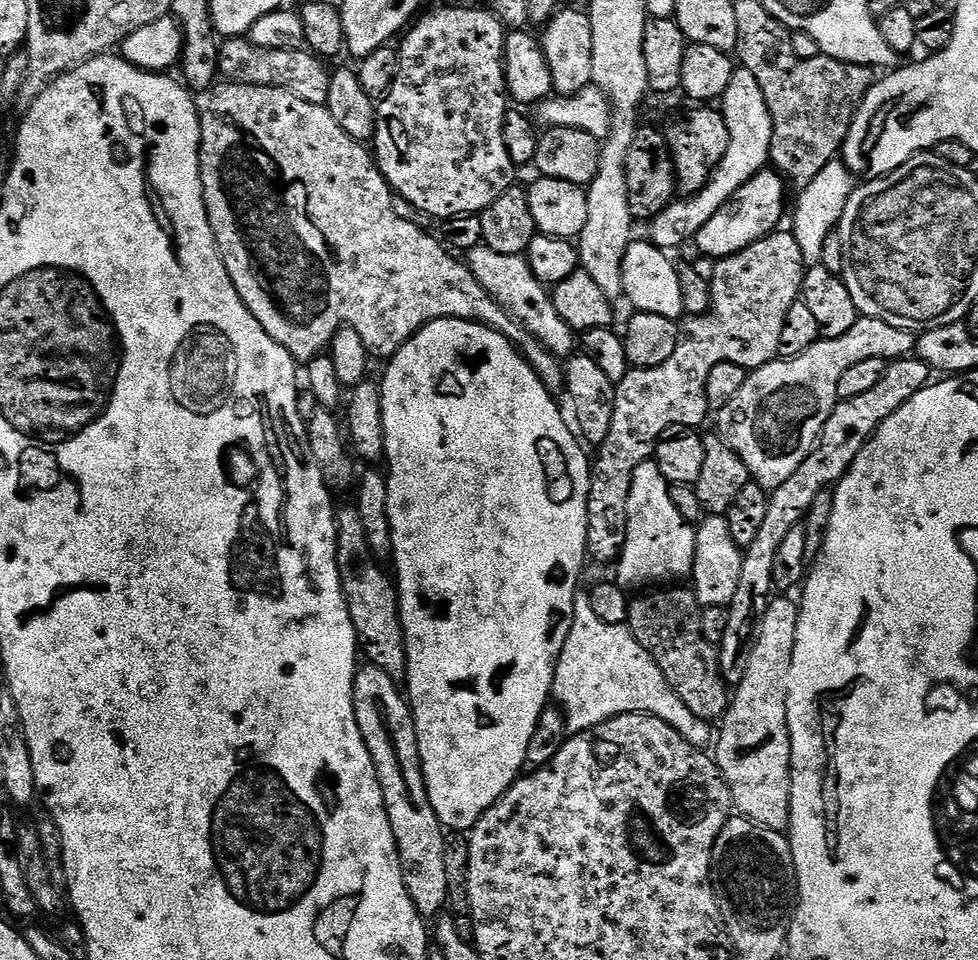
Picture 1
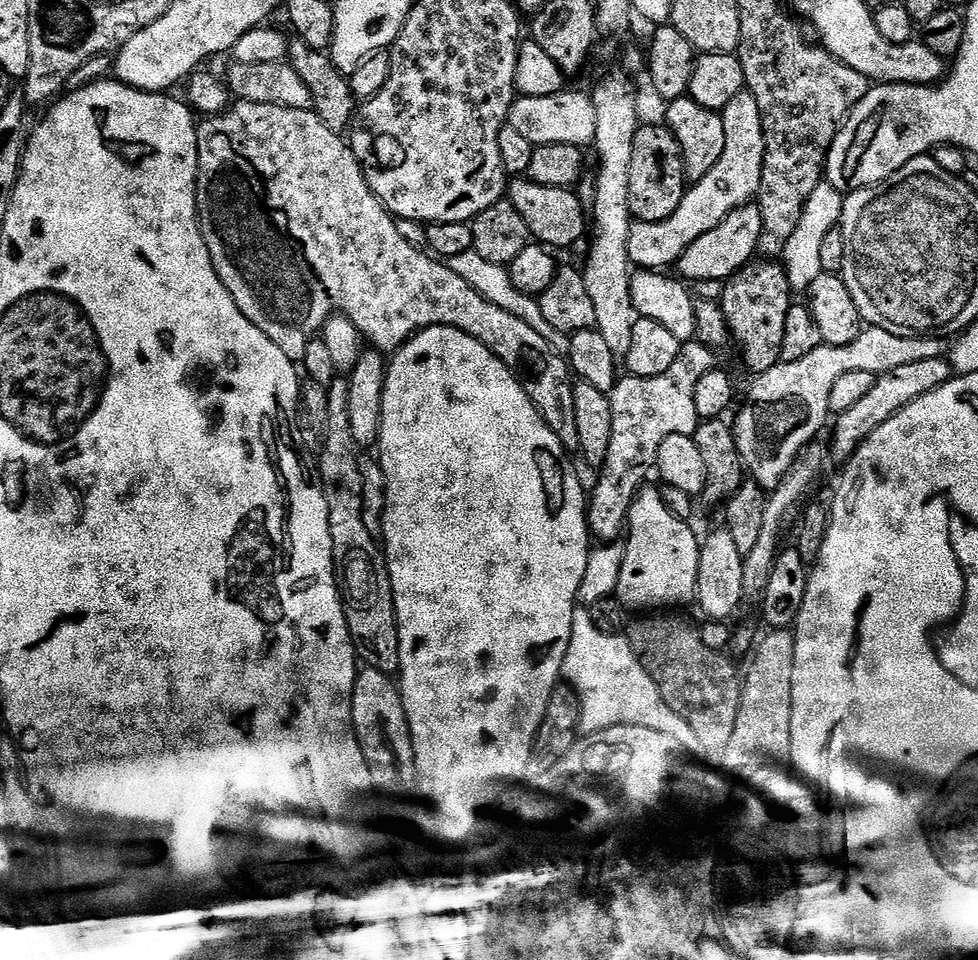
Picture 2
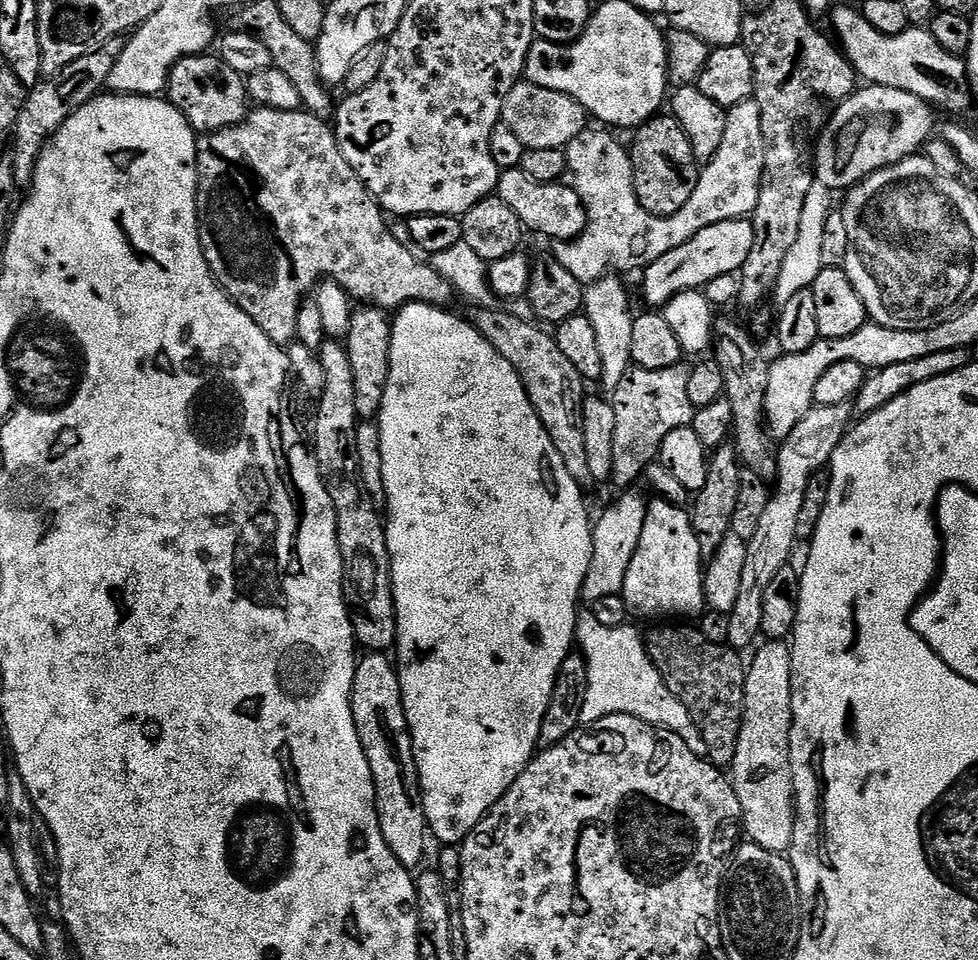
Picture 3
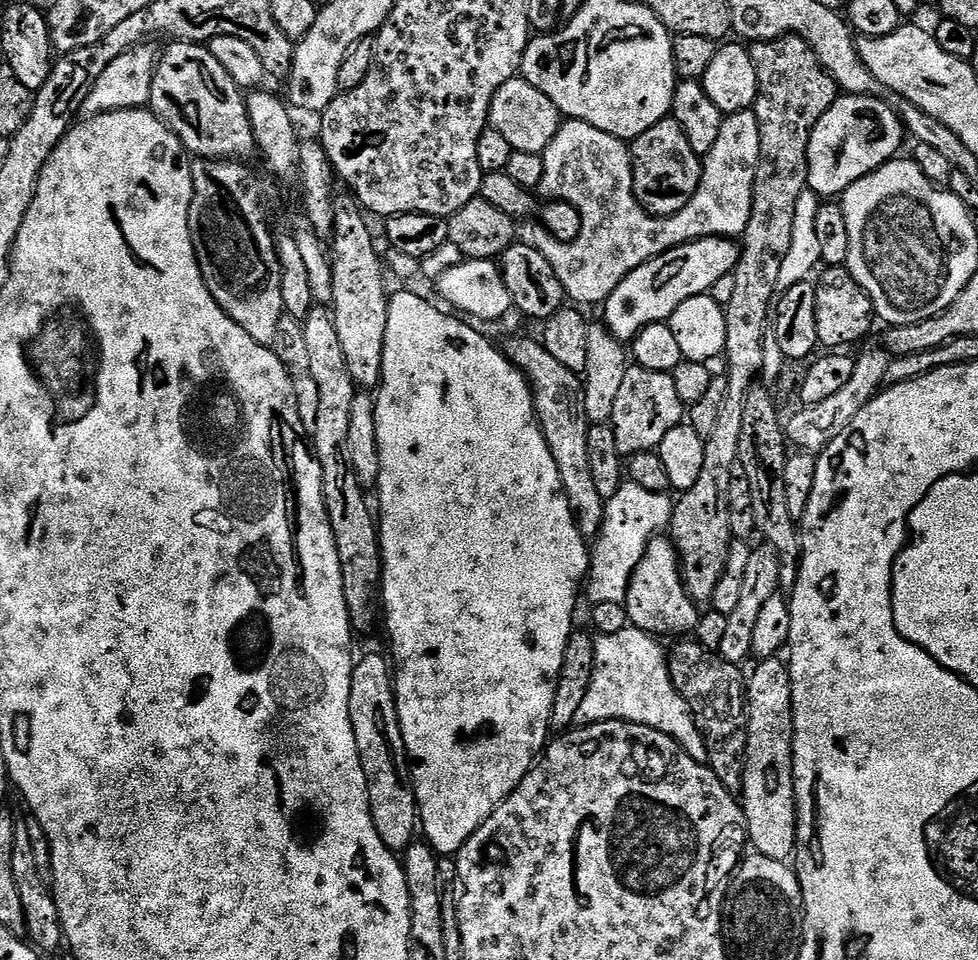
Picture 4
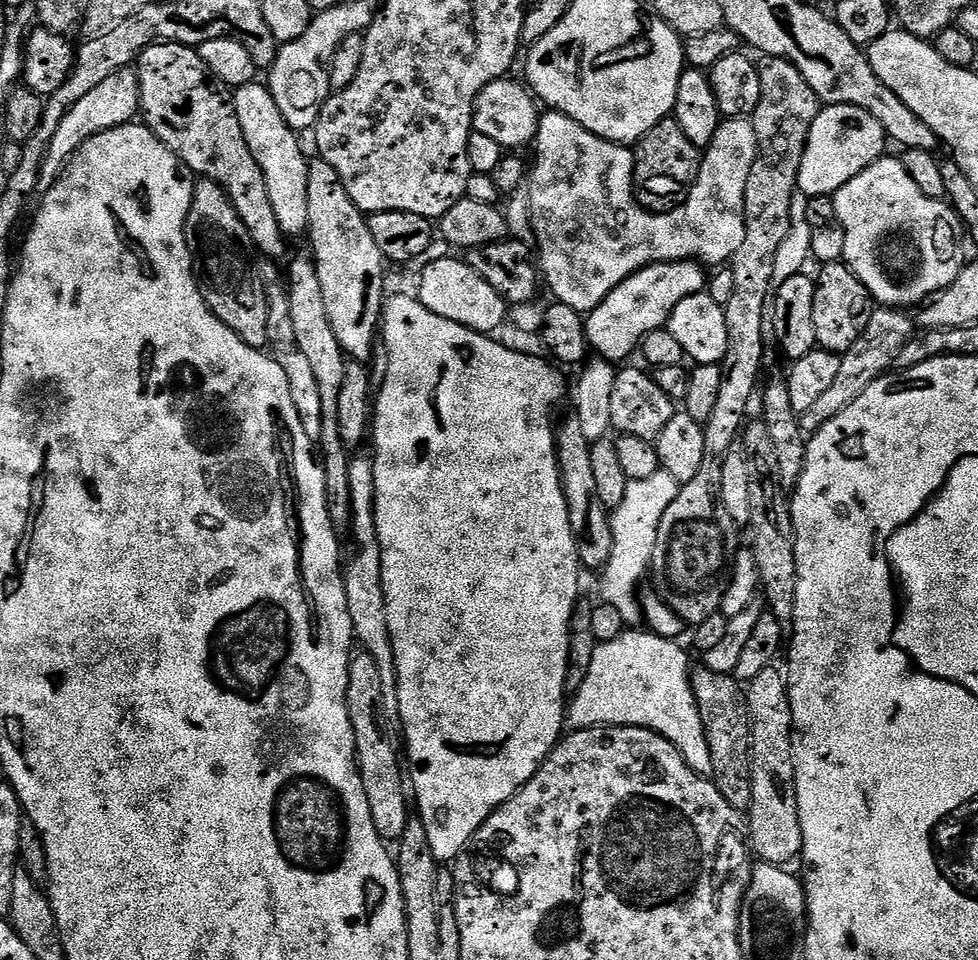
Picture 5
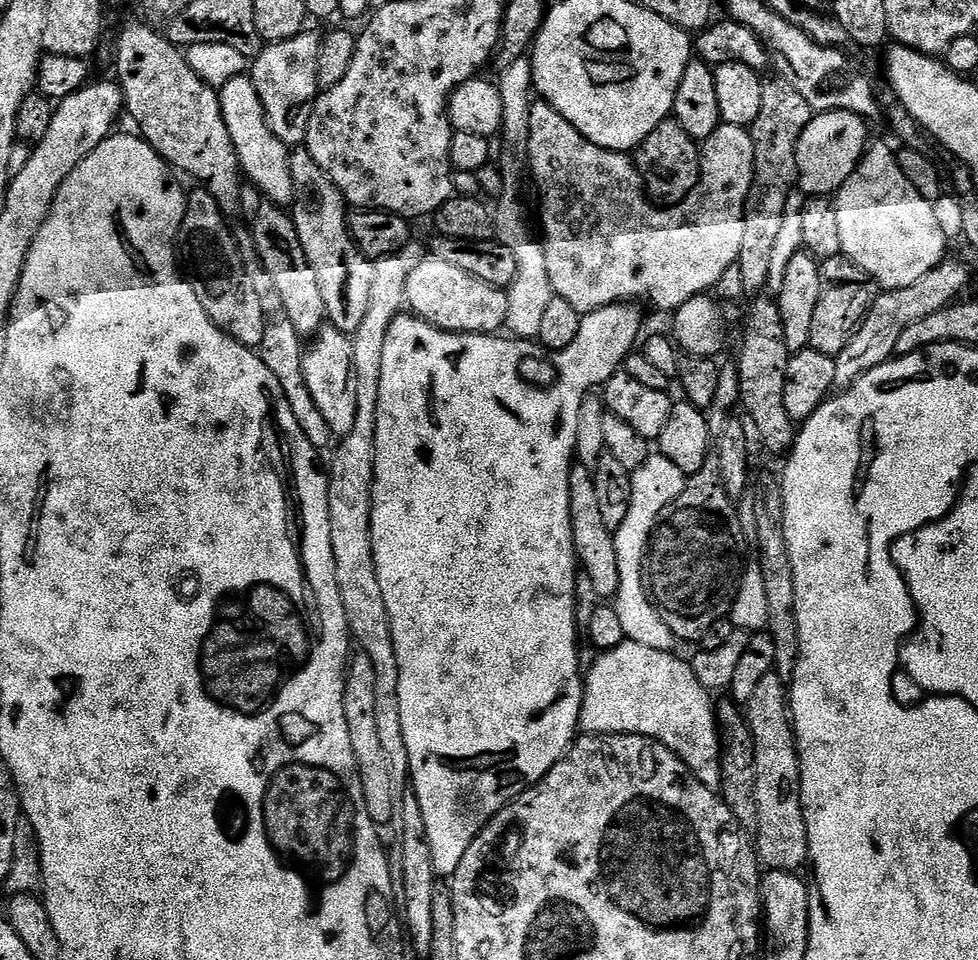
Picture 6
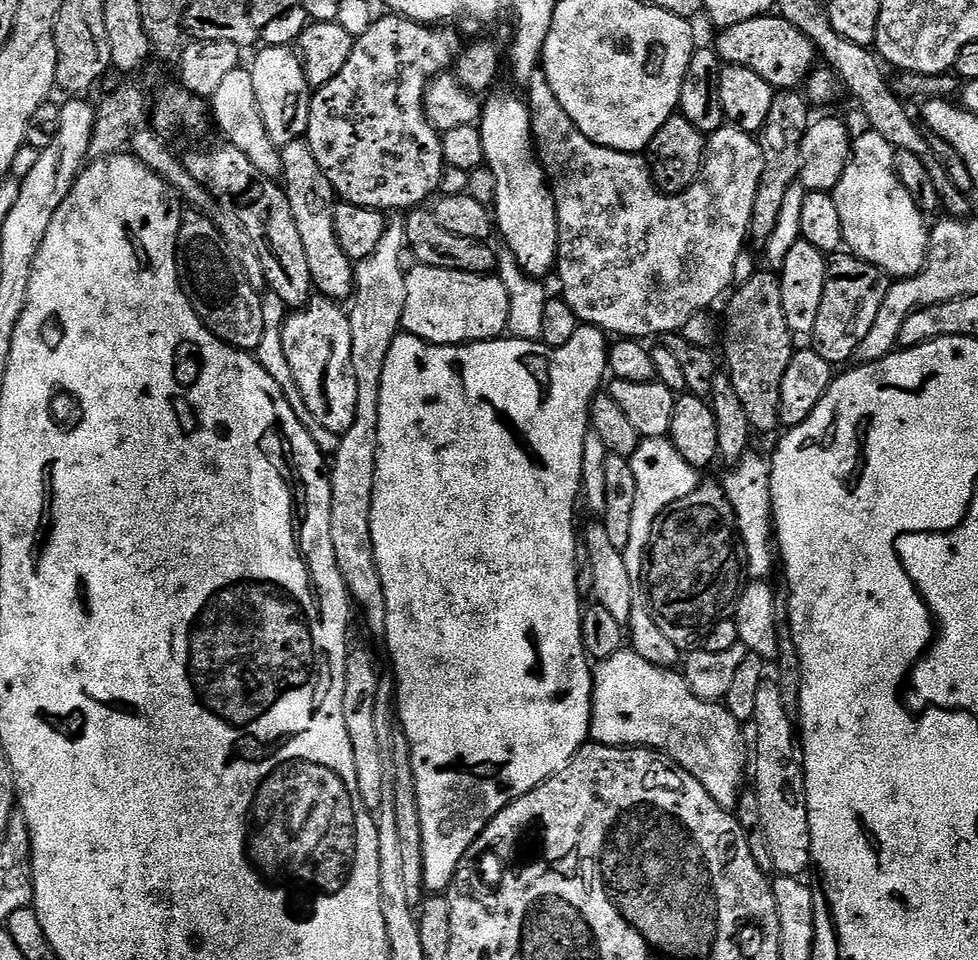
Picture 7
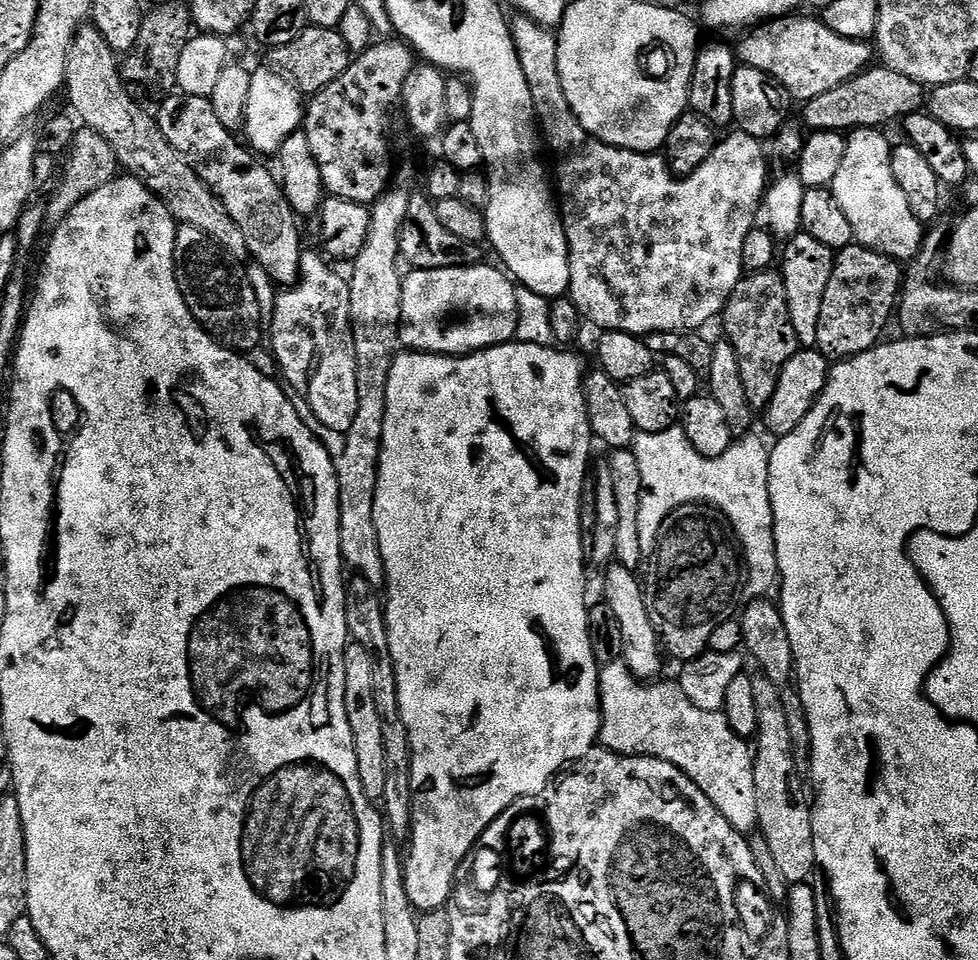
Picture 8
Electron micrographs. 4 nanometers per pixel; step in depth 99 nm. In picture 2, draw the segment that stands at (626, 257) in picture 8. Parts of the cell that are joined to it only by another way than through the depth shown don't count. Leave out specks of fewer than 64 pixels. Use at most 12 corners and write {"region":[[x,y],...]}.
{"region":[[754,94],[722,109],[726,150],[662,222],[630,230],[633,265],[664,270],[759,193]]}

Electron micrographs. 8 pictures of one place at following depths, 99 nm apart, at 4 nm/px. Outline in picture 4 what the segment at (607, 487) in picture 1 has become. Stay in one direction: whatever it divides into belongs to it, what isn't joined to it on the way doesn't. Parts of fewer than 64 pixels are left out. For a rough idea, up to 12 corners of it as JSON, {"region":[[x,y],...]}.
{"region":[[628,367],[610,421],[621,457],[657,451],[686,405],[672,373]]}

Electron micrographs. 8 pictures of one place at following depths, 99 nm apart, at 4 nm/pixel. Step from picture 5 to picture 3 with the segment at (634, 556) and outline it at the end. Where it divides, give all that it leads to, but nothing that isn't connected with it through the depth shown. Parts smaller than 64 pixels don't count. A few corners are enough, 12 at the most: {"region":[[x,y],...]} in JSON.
{"region":[[628,490],[592,526],[581,597],[621,595],[649,501]]}

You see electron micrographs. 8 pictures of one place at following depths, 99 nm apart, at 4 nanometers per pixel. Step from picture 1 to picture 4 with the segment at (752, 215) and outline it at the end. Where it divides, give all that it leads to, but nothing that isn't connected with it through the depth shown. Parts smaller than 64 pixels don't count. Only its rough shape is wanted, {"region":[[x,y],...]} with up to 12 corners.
{"region":[[691,240],[630,273],[602,305],[630,342],[736,271],[741,245]]}

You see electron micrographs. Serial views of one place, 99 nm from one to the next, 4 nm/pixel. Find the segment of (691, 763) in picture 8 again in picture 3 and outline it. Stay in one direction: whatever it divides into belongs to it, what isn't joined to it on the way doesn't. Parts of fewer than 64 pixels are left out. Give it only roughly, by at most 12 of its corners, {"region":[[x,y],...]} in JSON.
{"region":[[579,613],[588,663],[580,715],[633,716],[706,742],[630,627]]}

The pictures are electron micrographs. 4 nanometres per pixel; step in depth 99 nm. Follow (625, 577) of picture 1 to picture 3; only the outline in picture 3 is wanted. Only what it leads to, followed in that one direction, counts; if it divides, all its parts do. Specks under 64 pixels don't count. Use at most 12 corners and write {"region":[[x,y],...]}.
{"region":[[653,499],[622,597],[629,613],[705,611],[692,517]]}

